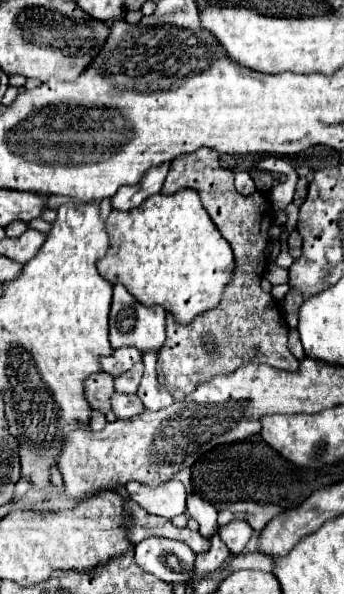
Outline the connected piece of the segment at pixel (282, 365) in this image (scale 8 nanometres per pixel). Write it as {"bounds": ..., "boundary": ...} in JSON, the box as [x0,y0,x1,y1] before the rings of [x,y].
{"bounds":[157,149,299,401],"boundary":[[[199,149],[197,153],[181,155],[171,163],[167,179],[161,193],[173,195],[183,187],[195,189],[201,197],[201,203],[221,235],[229,241],[235,253],[235,275],[227,285],[221,303],[197,315],[189,325],[179,325],[173,315],[167,315],[167,341],[159,349],[157,359],[157,379],[175,401],[183,401],[201,381],[209,381],[213,375],[233,373],[247,363],[267,363],[269,367],[283,371],[297,371],[299,361],[291,355],[287,347],[287,323],[281,315],[281,309],[275,309],[275,299],[269,293],[263,293],[259,287],[261,277],[267,267],[265,249],[269,245],[267,229],[271,227],[271,205],[263,193],[241,197],[233,187],[233,173],[221,169],[219,153],[211,149]]]}

